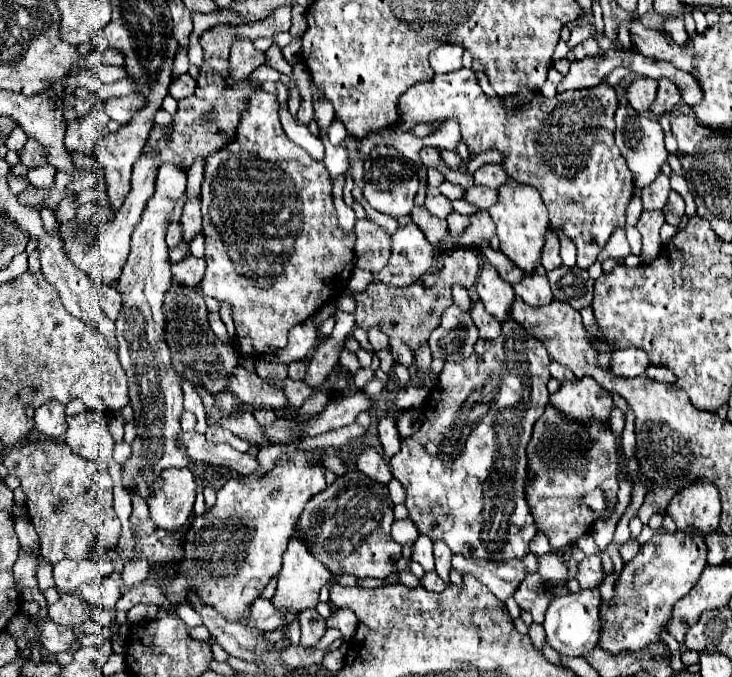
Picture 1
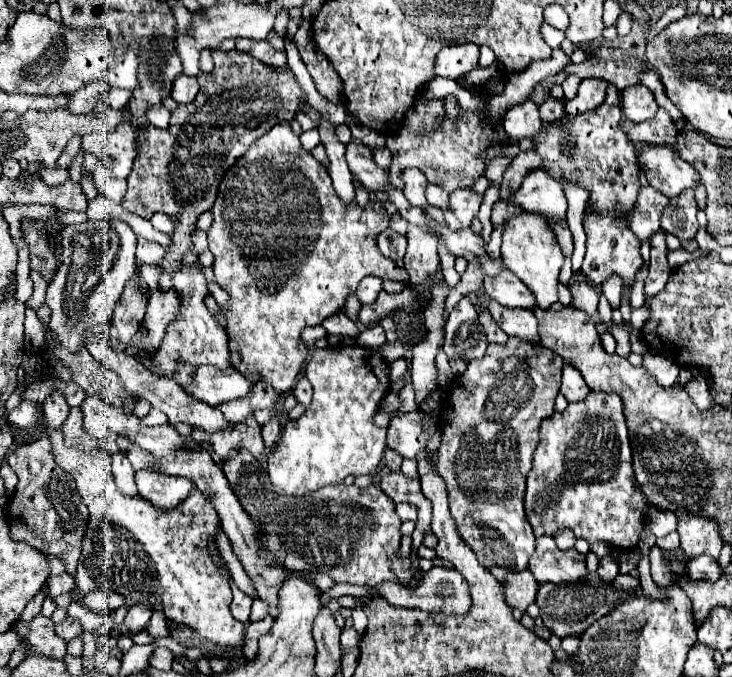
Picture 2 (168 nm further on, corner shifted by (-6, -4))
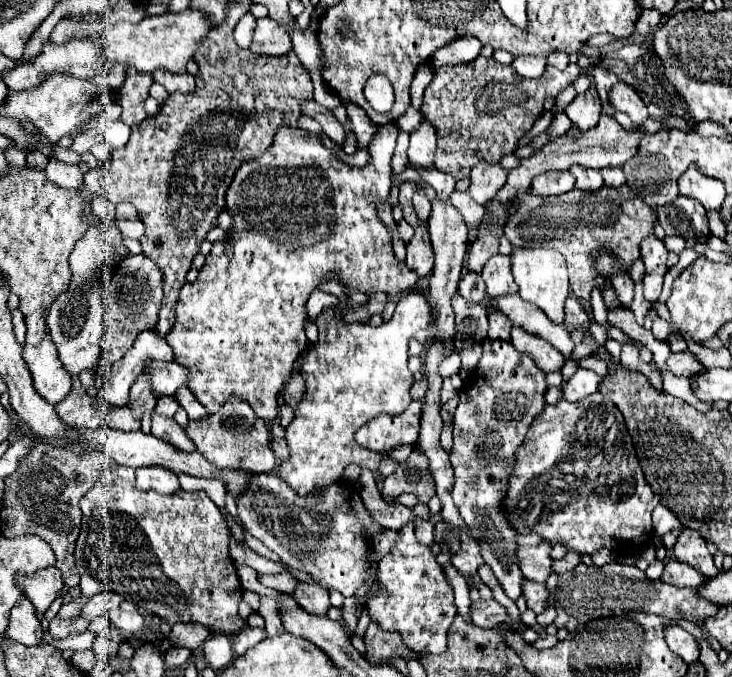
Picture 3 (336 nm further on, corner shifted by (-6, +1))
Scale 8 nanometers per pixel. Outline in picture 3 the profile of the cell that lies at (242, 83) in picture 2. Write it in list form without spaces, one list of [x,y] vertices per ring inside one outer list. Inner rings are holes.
[[[222,37],[220,41],[212,43],[216,45],[210,45],[208,41],[208,51],[198,53],[200,81],[196,81],[196,91],[190,95],[170,95],[154,117],[148,117],[132,127],[128,143],[120,149],[114,149],[112,163],[108,167],[108,173],[104,175],[104,193],[96,193],[100,197],[106,197],[110,203],[112,199],[130,201],[144,215],[142,221],[146,225],[146,235],[140,241],[142,251],[158,265],[164,277],[164,297],[158,309],[156,323],[156,329],[162,335],[170,331],[170,325],[174,321],[174,305],[178,301],[182,285],[186,283],[186,273],[192,267],[192,259],[198,253],[200,243],[216,225],[216,217],[224,209],[224,193],[238,165],[262,155],[272,143],[278,127],[296,127],[298,119],[302,117],[302,105],[312,101],[312,79],[292,51],[282,57],[268,57],[240,49],[232,41],[222,41]]]

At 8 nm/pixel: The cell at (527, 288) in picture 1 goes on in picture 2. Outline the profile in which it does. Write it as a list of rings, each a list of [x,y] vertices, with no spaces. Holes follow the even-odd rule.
[[[506,268],[494,278],[484,278],[484,292],[506,308],[534,308],[534,296],[530,290],[526,290],[520,278],[514,278]]]

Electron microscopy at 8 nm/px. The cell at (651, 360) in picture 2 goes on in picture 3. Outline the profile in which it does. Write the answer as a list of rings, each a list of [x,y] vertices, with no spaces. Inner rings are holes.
[[[672,353],[666,361],[666,367],[668,371],[672,371],[674,375],[684,375],[684,377],[690,377],[690,375],[696,375],[700,373],[702,369],[702,363],[690,353]]]

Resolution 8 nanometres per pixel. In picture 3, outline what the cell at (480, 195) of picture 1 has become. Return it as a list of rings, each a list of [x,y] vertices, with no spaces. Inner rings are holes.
[[[546,171],[538,177],[534,177],[530,193],[558,195],[558,193],[568,193],[570,189],[574,189],[574,177],[570,177],[568,171]]]

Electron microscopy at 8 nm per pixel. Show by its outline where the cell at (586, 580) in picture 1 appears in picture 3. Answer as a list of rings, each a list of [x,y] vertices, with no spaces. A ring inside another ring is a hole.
[[[540,541],[536,547],[518,547],[518,561],[520,569],[526,579],[546,583],[546,579],[552,575],[552,557],[550,557],[552,545],[550,541]]]

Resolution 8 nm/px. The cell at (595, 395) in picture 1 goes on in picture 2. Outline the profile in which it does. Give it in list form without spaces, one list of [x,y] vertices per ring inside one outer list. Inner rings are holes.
[[[590,392],[586,400],[568,404],[564,412],[554,412],[542,422],[540,444],[534,452],[534,466],[526,478],[524,494],[526,518],[536,536],[554,536],[558,530],[568,528],[574,532],[576,538],[582,538],[588,544],[604,540],[620,550],[630,550],[638,544],[644,530],[646,504],[646,496],[636,488],[634,482],[628,428],[624,418],[624,406],[618,394]]]

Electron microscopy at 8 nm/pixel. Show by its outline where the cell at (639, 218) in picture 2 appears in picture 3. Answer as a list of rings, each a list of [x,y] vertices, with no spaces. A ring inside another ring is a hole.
[[[626,183],[620,187],[602,187],[598,191],[562,193],[556,197],[538,197],[526,193],[518,197],[510,209],[510,221],[504,227],[504,235],[516,247],[550,245],[560,251],[568,261],[570,287],[578,299],[590,301],[594,287],[604,285],[604,277],[594,277],[590,265],[594,265],[594,249],[606,247],[616,253],[622,265],[632,265],[640,257],[640,241],[654,233],[658,221],[656,209],[642,201]],[[518,203],[518,207],[516,207]],[[596,209],[596,211],[594,211]]]

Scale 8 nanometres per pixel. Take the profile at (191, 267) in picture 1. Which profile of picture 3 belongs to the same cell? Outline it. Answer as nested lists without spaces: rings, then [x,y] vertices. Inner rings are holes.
[[[156,329],[138,333],[134,345],[126,351],[126,355],[120,361],[112,363],[110,381],[104,389],[98,391],[98,405],[126,405],[130,385],[142,373],[142,367],[150,359],[174,359],[168,341]]]

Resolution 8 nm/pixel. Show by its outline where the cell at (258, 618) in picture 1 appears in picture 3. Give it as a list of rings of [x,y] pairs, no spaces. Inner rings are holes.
[[[244,625],[244,629],[240,633],[234,635],[234,641],[232,641],[232,649],[236,651],[236,655],[242,655],[246,653],[246,649],[254,647],[258,641],[262,641],[266,637],[266,627],[250,627],[250,625]]]

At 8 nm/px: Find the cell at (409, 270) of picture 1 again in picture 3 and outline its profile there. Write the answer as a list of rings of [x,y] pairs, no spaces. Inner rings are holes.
[[[416,227],[414,237],[406,243],[406,265],[418,273],[420,277],[426,277],[432,273],[434,267],[434,253],[430,245],[430,233],[426,227]]]

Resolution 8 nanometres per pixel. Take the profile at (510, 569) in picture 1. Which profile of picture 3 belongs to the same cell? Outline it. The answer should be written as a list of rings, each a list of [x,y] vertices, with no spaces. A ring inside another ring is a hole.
[[[530,579],[522,581],[522,595],[526,599],[528,609],[532,609],[534,613],[542,613],[544,611],[544,601],[548,597],[544,583],[534,583]]]

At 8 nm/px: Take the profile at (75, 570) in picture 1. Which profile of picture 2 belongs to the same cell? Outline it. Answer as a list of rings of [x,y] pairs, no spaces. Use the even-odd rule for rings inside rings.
[[[58,574],[58,576],[52,576],[50,580],[48,580],[48,596],[50,598],[56,598],[56,596],[60,596],[60,594],[68,594],[68,592],[72,592],[76,588],[76,584],[74,584],[74,578],[70,576],[70,574]]]

